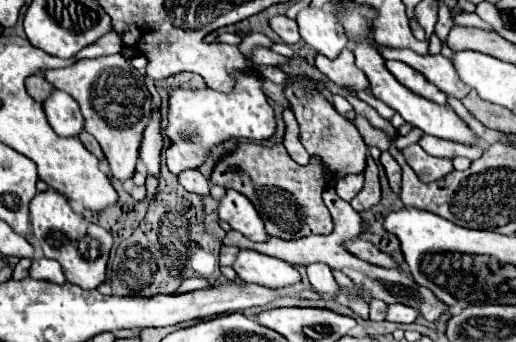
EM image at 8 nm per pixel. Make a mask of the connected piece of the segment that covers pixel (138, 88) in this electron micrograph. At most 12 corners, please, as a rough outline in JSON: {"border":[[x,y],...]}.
{"border":[[121,53],[45,79],[79,103],[111,177],[131,179],[151,117],[145,77]]}

